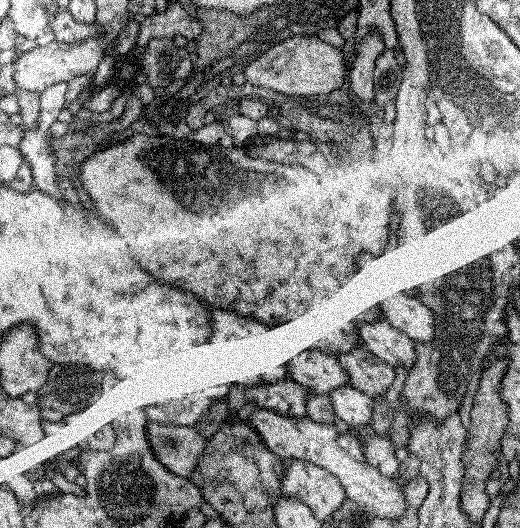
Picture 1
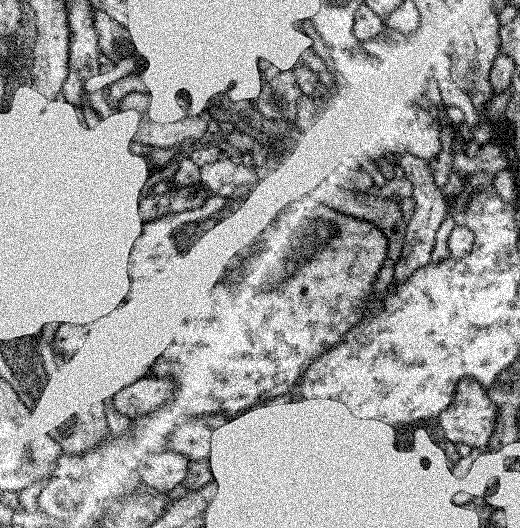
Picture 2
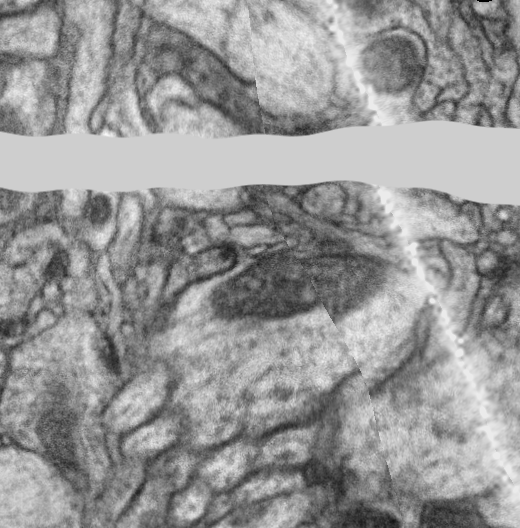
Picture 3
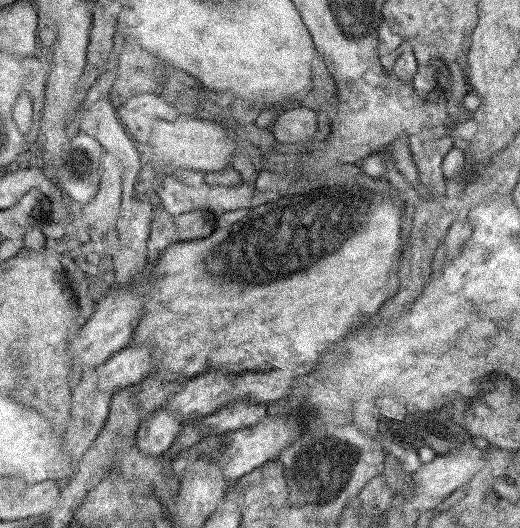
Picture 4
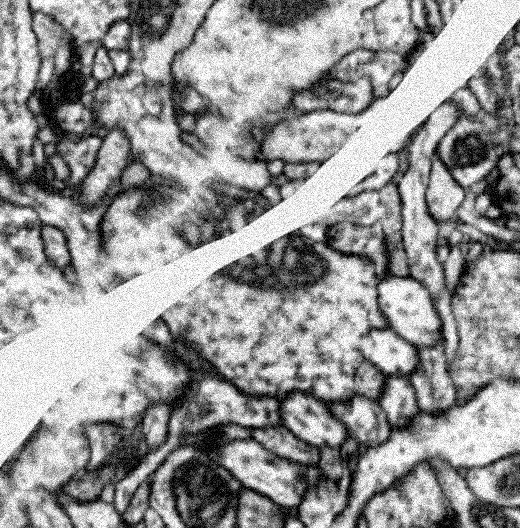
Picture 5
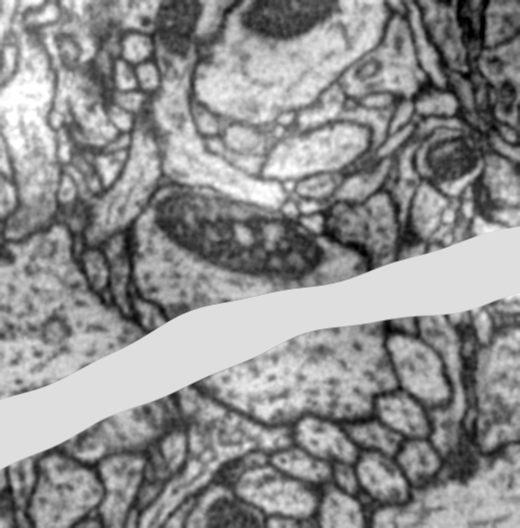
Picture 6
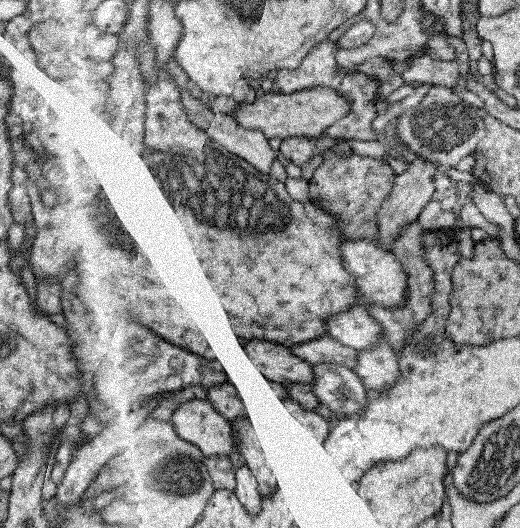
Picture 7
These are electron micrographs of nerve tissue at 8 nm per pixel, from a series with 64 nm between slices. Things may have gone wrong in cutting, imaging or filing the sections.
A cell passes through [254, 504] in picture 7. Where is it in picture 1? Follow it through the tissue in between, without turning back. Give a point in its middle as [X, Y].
[295, 519]

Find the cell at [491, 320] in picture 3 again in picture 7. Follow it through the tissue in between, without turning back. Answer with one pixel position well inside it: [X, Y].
[49, 293]

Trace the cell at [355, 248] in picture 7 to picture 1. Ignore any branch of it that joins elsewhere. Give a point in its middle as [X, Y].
[399, 308]

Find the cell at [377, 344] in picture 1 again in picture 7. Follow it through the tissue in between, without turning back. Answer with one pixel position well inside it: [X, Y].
[354, 328]

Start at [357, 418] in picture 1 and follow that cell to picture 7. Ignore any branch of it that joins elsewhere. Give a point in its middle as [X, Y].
[338, 388]

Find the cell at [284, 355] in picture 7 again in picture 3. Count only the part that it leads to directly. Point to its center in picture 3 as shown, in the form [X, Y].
[225, 468]

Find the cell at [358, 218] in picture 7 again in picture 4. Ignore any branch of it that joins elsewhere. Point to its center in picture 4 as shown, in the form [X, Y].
[165, 229]

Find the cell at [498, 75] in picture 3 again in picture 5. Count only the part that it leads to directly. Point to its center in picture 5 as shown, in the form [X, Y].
[88, 10]

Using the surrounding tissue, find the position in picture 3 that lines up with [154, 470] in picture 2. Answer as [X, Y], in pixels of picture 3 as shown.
[176, 509]

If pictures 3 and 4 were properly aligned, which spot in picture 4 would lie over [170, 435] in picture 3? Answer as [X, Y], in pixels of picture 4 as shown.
[133, 371]

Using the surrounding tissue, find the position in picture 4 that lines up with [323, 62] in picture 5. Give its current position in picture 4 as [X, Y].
[200, 71]

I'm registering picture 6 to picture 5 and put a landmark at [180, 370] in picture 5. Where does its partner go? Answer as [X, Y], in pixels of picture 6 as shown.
[199, 411]

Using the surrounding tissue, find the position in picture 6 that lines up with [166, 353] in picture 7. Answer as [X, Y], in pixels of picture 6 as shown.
[227, 423]

